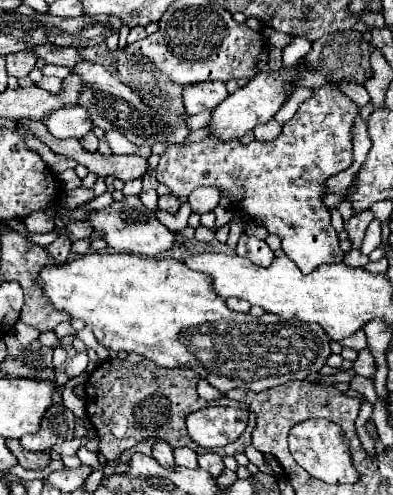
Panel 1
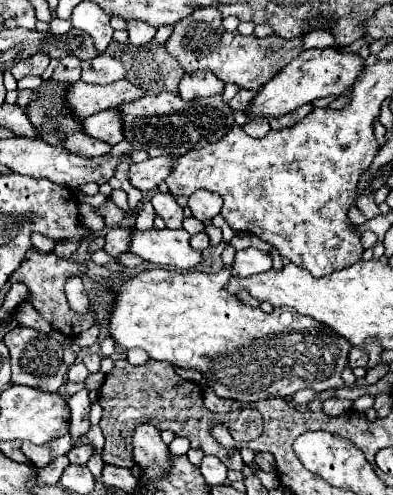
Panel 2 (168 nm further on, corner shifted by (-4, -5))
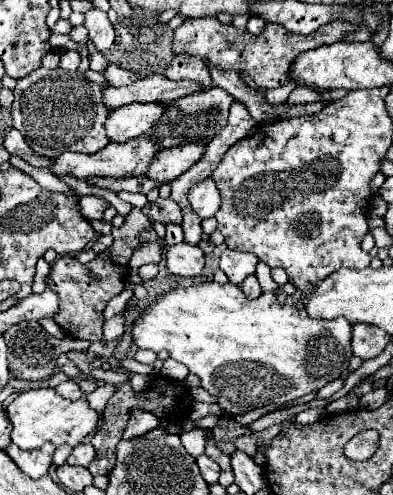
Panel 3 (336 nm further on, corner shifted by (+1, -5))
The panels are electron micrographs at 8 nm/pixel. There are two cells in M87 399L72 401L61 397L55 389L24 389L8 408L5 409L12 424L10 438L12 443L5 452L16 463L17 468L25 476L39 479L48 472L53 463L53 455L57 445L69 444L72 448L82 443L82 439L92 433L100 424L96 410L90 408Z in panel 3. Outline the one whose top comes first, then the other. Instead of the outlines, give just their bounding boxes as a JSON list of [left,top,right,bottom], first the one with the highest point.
[[5,386,100,450],[5,442,56,479]]

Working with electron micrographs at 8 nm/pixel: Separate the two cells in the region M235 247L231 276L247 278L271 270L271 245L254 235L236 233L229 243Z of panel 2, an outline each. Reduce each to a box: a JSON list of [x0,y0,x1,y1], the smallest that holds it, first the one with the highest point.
[[229,233,271,255],[231,247,271,278]]

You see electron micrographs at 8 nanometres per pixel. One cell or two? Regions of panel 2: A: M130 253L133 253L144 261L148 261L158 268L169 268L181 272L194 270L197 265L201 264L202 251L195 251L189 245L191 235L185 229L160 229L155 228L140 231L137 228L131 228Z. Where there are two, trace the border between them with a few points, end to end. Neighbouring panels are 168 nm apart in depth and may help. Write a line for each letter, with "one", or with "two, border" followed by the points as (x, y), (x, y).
A: one

